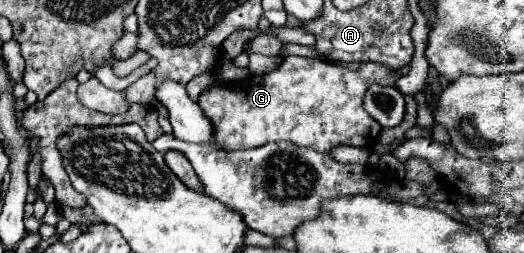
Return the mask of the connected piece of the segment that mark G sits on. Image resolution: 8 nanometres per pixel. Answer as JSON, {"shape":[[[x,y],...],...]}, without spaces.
{"shape":[[[287,56],[283,64],[263,76],[251,76],[241,86],[211,88],[201,94],[199,106],[205,116],[217,126],[217,138],[225,150],[247,150],[267,142],[289,140],[297,146],[309,146],[317,152],[329,152],[339,144],[353,144],[365,148],[369,144],[371,124],[371,146],[377,142],[381,126],[363,108],[363,96],[373,82],[387,80],[393,84],[399,76],[407,74],[409,66],[399,74],[387,74],[383,66],[361,64],[357,72],[301,56]]]}

